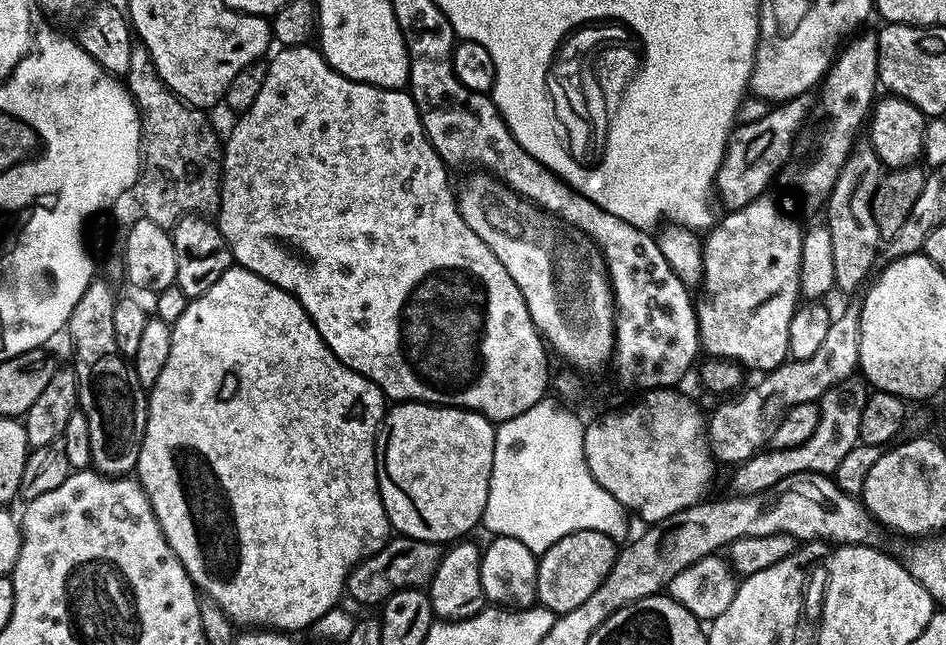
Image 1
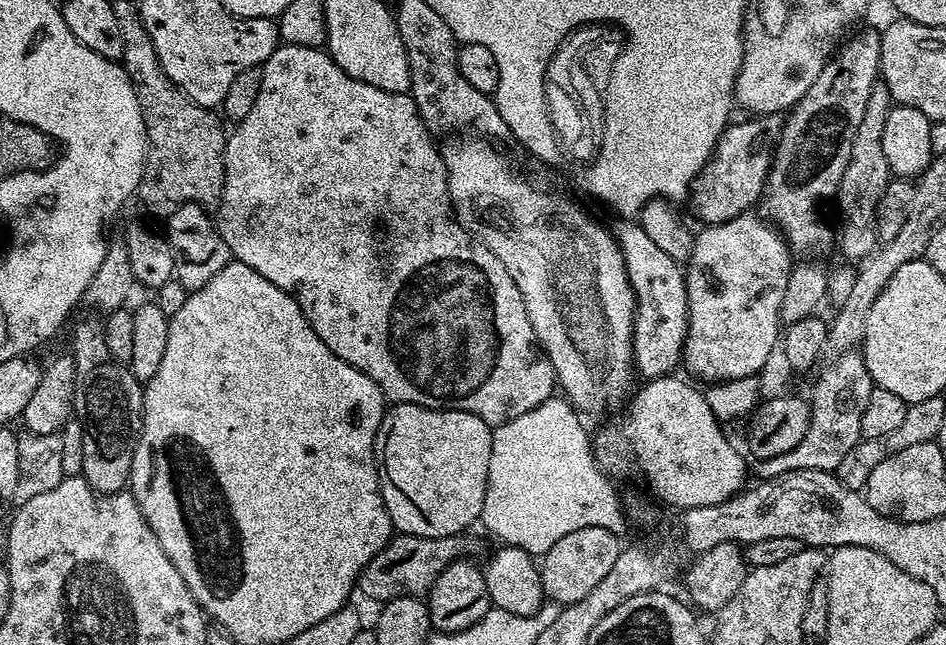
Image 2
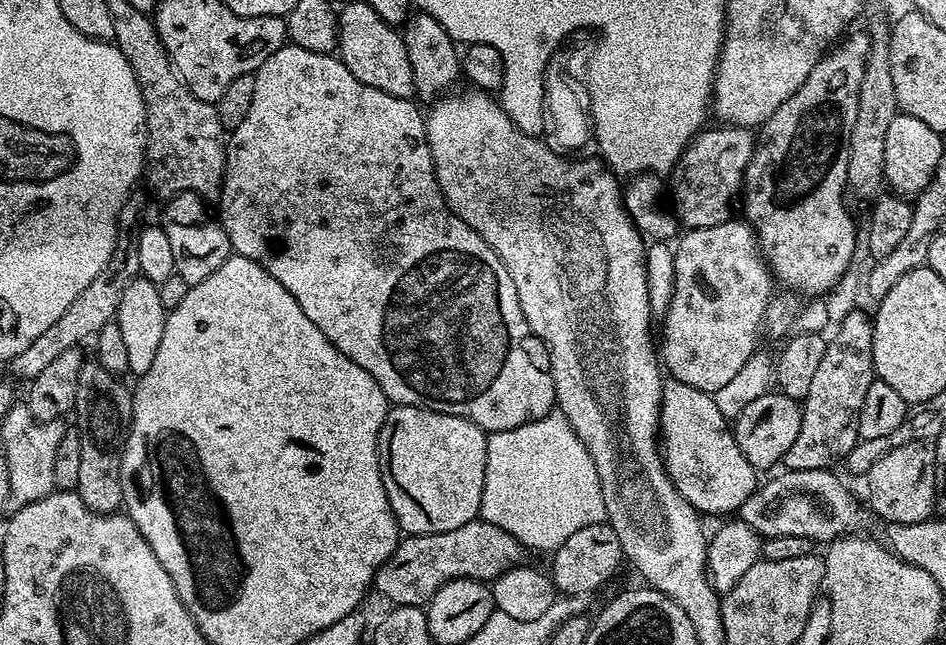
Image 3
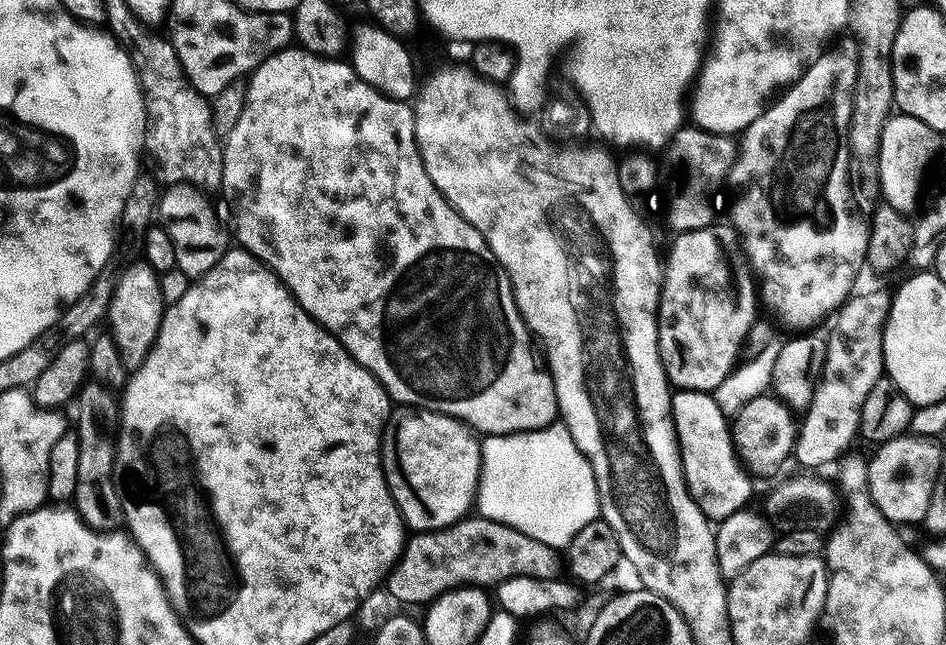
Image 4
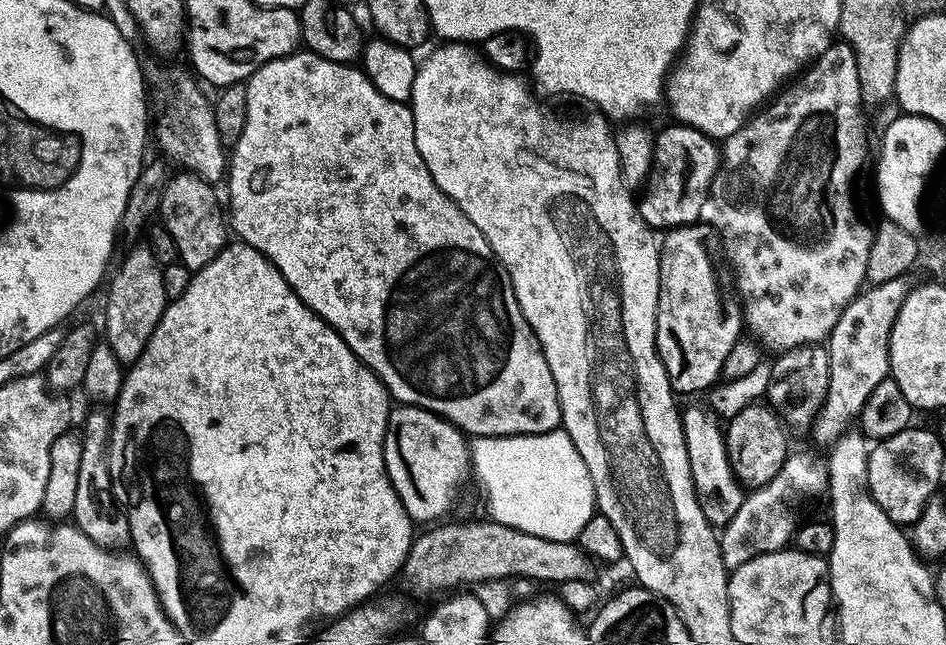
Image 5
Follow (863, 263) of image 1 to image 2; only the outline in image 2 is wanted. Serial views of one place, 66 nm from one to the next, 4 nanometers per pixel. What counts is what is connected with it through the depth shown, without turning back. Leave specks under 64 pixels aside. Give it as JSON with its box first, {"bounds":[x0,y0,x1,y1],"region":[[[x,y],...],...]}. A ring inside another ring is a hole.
{"bounds":[834,82,894,262],"region":[[[883,82],[876,83],[866,102],[866,114],[862,114],[858,134],[854,134],[854,142],[850,146],[850,162],[846,166],[846,174],[842,174],[840,189],[834,197],[834,204],[840,207],[840,220],[844,223],[838,228],[840,252],[846,259],[856,260],[855,262],[867,260],[878,247],[876,207],[889,181],[893,179],[886,162],[886,153],[882,151],[882,132],[886,130],[886,118],[893,107],[894,101],[887,85]]]}

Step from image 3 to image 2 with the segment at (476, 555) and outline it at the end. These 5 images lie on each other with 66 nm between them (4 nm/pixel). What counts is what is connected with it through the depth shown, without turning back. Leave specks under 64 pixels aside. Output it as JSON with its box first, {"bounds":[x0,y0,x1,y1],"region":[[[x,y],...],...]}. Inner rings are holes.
{"bounds":[358,534,467,601],"region":[[[403,534],[393,535],[384,550],[360,571],[358,592],[372,600],[387,601],[393,596],[423,597],[432,588],[432,583],[458,559],[467,557],[467,535],[447,536],[446,538],[418,538]]]}

